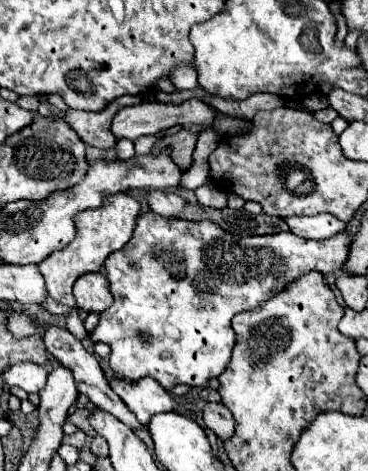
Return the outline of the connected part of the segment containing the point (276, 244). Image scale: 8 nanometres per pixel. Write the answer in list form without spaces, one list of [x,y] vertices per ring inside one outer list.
[[[154,212],[140,214],[134,238],[122,250],[106,258],[104,266],[114,302],[100,314],[100,322],[90,334],[90,340],[110,344],[110,368],[120,380],[136,382],[144,378],[142,374],[162,374],[162,388],[166,390],[172,390],[178,384],[204,388],[208,380],[218,378],[230,362],[236,342],[230,326],[234,314],[256,308],[256,304],[286,288],[300,274],[312,270],[322,274],[336,272],[348,256],[348,246],[350,236],[346,232],[338,232],[328,240],[306,240],[292,232],[236,236],[208,220],[166,220]]]

